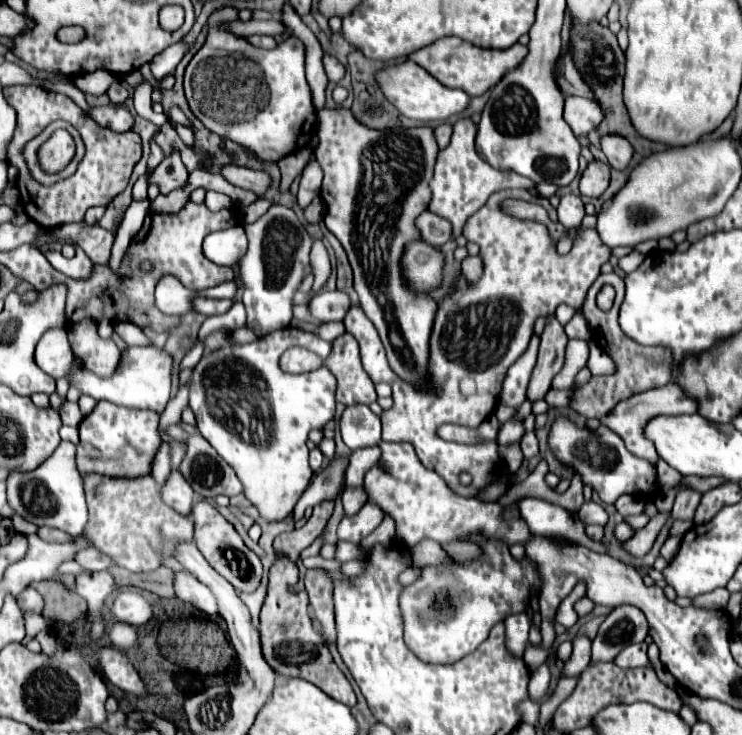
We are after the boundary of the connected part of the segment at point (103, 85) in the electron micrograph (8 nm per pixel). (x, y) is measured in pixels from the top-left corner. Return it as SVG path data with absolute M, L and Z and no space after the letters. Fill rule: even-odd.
M93 71L93 73L81 73L73 79L73 83L89 95L103 95L109 85L115 81L115 75L109 71Z

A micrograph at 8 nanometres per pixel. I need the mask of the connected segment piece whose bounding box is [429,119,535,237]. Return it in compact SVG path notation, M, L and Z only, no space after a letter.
M459 119L453 127L453 137L451 143L439 151L437 163L435 163L435 175L431 179L431 201L429 201L429 211L445 217L453 225L453 237L459 237L463 233L463 227L467 219L481 209L487 199L501 191L501 189L511 189L511 187L523 187L523 189L533 189L535 183L527 177L521 177L513 171L497 171L493 169L487 161L479 157L475 151L475 131L477 127L473 125L471 119Z

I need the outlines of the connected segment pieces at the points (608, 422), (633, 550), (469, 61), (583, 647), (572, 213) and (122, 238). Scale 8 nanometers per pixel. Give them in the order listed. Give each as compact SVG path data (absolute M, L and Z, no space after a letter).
M665 385L661 389L649 389L649 391L643 391L643 393L637 393L629 399L625 399L625 401L619 401L599 421L601 421L601 425L615 431L625 441L625 445L631 453L637 453L637 455L657 463L657 451L654 444L645 439L643 434L647 423L657 415L691 415L691 413L697 413L697 411L699 411L699 403L695 399L691 399L683 389L677 389L677 385Z
M659 513L657 517L653 517L643 529L639 529L639 531L633 535L633 539L629 539L629 541L623 543L623 549L625 549L629 555L633 555L633 557L643 557L643 555L647 555L649 549L651 549L651 545L655 543L655 541L651 541L651 539L657 537L661 525L665 525L667 519L669 519L669 513L667 513L667 515Z
M443 37L441 41L435 41L433 45L413 53L413 61L425 67L445 87L463 89L469 97L479 97L485 91L493 89L505 77L507 71L517 69L521 61L527 57L527 53L529 49L519 43L515 43L509 49L493 51L493 49L481 49L481 47L469 45L467 41L461 41L459 37Z
M575 635L571 643L573 643L573 655L565 663L565 675L569 677L579 675L589 665L591 659L591 639L587 635Z
M567 193L561 197L561 203L557 207L559 213L559 221L569 229L569 227L577 227L581 223L581 219L585 217L585 207L579 195Z
M149 199L147 201L133 201L129 205L129 209L125 211L125 217L119 225L119 231L115 235L115 241L111 251L111 257L109 265L114 272L117 272L125 253L125 249L129 247L131 239L137 235L137 231L141 229L143 225L143 219L145 215L149 213Z

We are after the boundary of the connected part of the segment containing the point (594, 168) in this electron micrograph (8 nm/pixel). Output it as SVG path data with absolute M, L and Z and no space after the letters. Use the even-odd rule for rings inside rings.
M593 161L581 175L579 191L585 197L599 197L607 189L607 185L609 185L609 167L599 161Z

